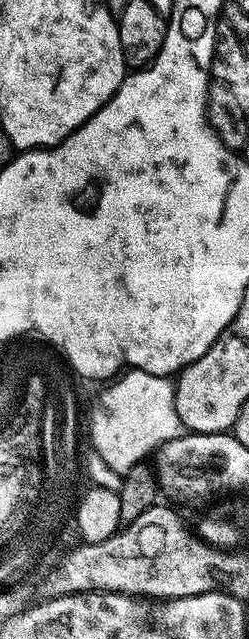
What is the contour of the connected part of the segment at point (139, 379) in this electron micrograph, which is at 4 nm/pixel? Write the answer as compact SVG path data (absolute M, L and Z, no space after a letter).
M126 370L98 396L90 412L90 440L98 456L119 474L137 469L146 455L157 453L163 444L183 435L184 429L176 414L175 381L165 376Z

